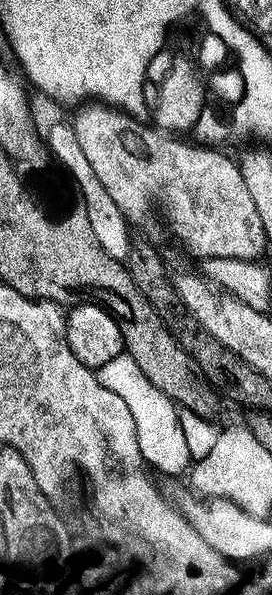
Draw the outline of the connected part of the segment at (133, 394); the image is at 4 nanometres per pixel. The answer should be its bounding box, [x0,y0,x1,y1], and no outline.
[96,353,192,475]

